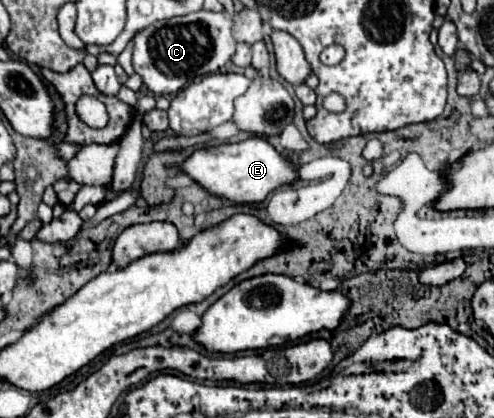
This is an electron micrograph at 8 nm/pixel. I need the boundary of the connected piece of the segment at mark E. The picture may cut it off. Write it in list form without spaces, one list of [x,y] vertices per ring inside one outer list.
[[[259,136],[237,144],[199,148],[179,164],[179,170],[193,182],[203,186],[209,194],[227,198],[237,204],[257,204],[279,186],[291,184],[297,174],[297,168],[291,166],[283,156],[279,156],[279,152],[265,138]]]

